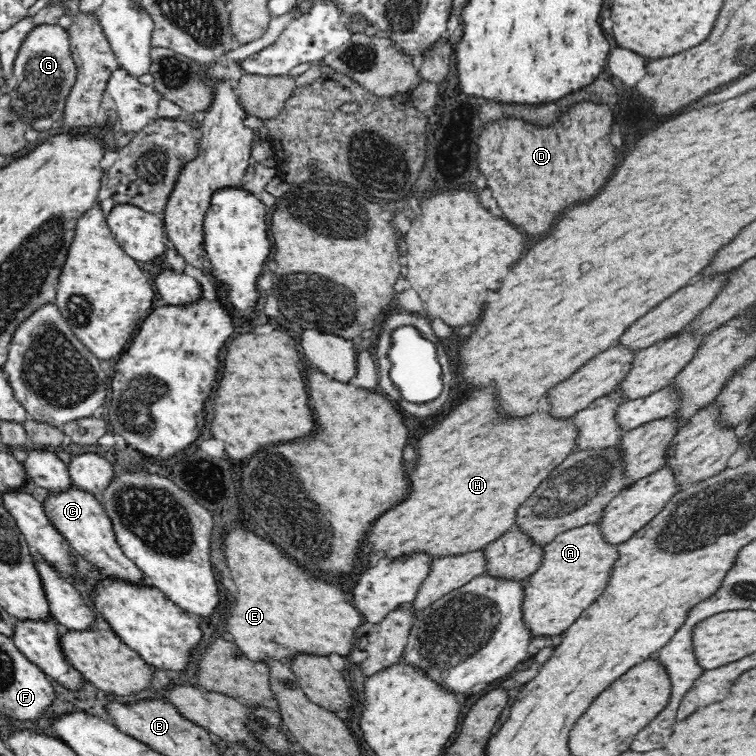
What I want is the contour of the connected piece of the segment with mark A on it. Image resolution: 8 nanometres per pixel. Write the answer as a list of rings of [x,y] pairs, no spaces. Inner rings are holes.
[[[598,524],[566,530],[543,545],[541,565],[523,581],[522,618],[531,636],[561,637],[580,612],[604,592],[617,558],[617,545],[605,541]]]

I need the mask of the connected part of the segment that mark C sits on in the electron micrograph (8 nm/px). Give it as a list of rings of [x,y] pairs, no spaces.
[[[72,485],[68,490],[59,493],[50,492],[49,496],[41,503],[45,507],[46,517],[69,542],[71,548],[74,548],[88,562],[92,562],[105,576],[122,579],[122,581],[132,581],[138,585],[147,584],[139,566],[136,566],[124,554],[121,546],[117,543],[112,521],[92,493]]]

